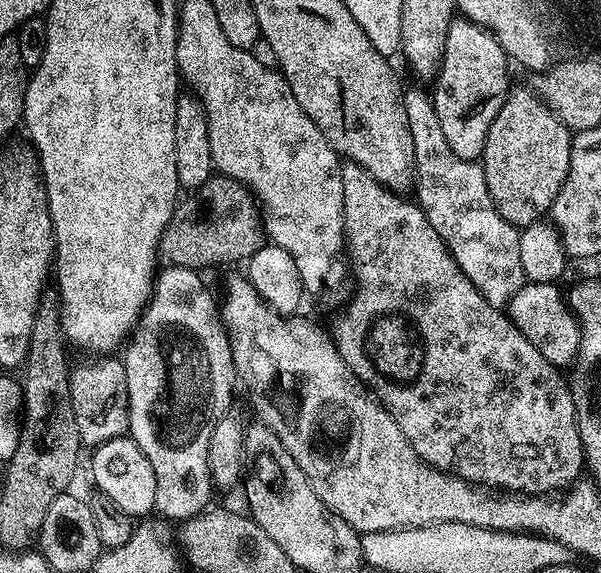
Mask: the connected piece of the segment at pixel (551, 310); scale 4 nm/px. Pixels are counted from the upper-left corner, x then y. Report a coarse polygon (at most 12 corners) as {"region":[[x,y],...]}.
{"region":[[523,282],[504,310],[516,329],[566,369],[580,334],[553,282]]}

